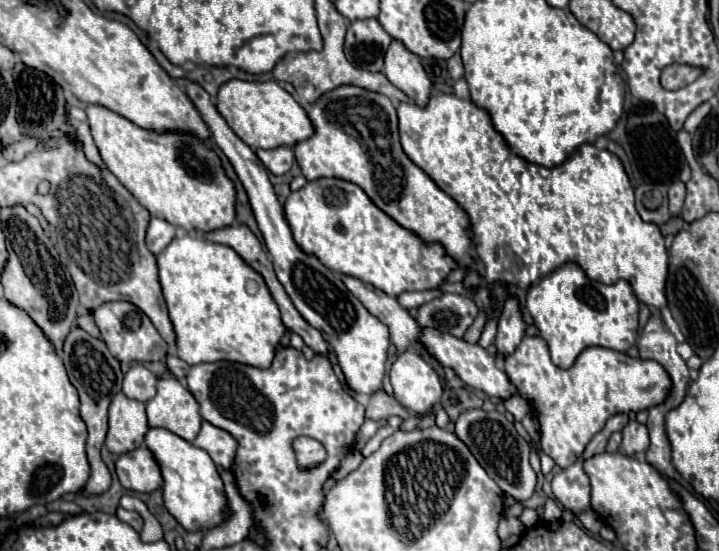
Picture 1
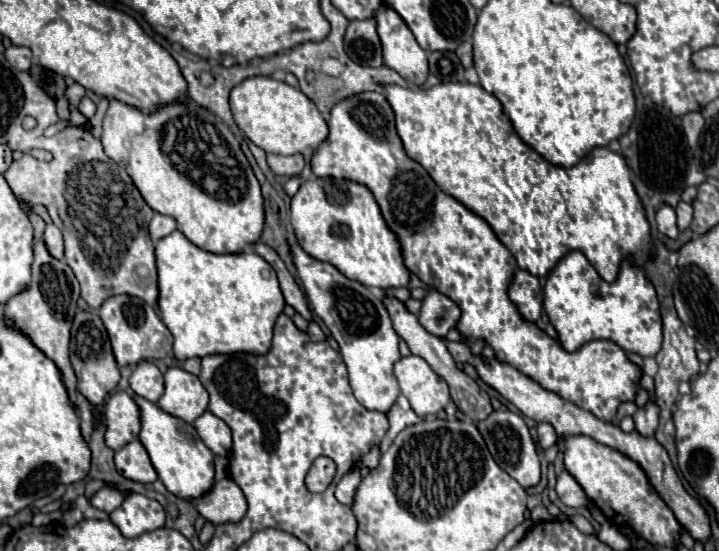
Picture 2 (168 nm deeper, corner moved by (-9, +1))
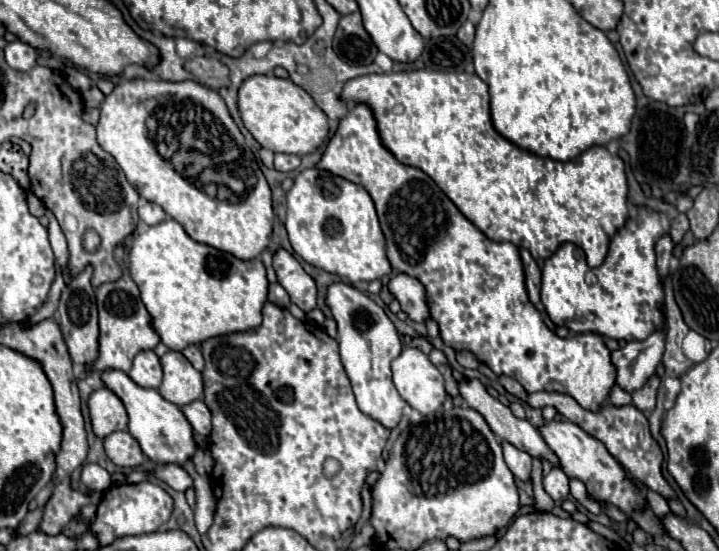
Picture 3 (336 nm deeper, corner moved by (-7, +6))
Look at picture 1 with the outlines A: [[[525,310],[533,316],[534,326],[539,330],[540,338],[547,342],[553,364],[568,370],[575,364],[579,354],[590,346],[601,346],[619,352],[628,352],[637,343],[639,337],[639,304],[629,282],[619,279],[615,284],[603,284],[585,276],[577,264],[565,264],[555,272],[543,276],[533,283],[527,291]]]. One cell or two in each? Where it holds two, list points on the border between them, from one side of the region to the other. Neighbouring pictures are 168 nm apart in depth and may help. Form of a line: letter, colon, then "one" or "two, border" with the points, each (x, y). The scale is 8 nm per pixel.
A: one

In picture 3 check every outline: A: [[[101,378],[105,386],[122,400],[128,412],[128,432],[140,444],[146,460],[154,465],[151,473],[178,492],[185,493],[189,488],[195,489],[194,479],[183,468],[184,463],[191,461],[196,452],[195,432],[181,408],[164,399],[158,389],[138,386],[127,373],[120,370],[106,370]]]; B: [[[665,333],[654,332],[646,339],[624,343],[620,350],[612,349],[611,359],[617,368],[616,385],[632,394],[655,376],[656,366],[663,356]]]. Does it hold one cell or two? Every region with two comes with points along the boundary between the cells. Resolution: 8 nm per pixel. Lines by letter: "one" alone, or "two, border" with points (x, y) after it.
A: two, border (154, 465), (165, 463), (178, 463), (182, 465)
B: one

